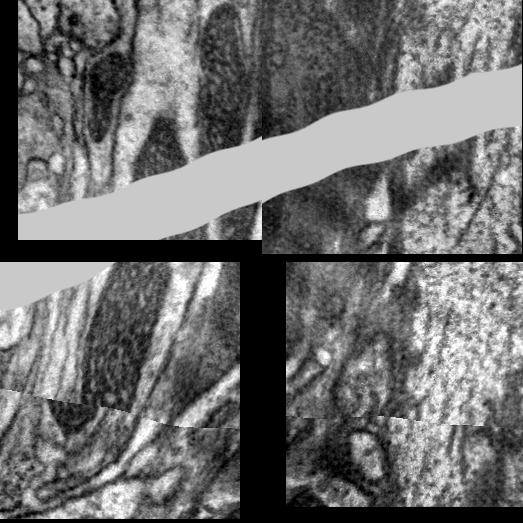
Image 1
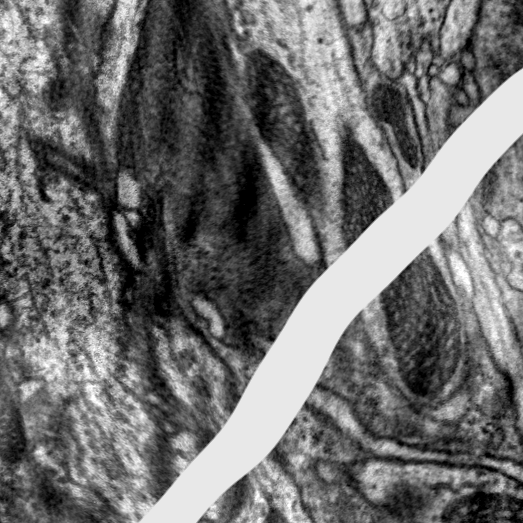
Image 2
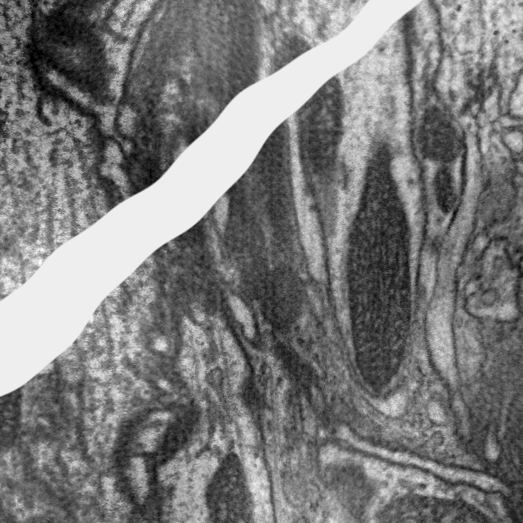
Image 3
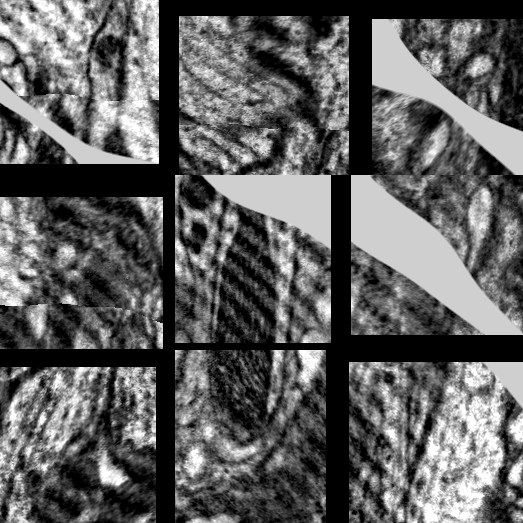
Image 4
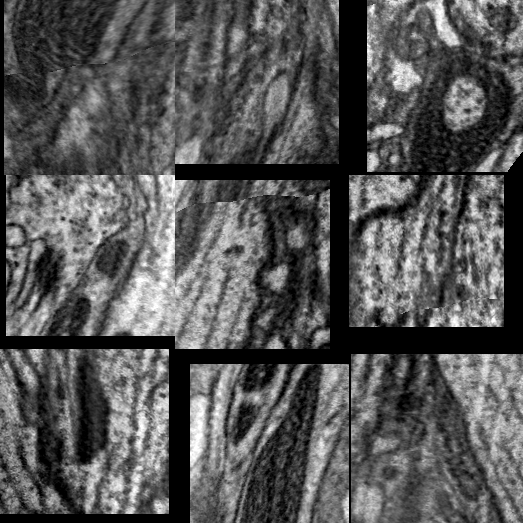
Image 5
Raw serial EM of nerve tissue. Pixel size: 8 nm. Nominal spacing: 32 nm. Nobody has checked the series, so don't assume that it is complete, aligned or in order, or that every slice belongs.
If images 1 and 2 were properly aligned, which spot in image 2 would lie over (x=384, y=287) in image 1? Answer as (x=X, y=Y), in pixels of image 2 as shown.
(x=149, y=276)

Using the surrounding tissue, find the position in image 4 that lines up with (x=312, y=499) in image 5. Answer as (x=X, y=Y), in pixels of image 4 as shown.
(x=285, y=299)

